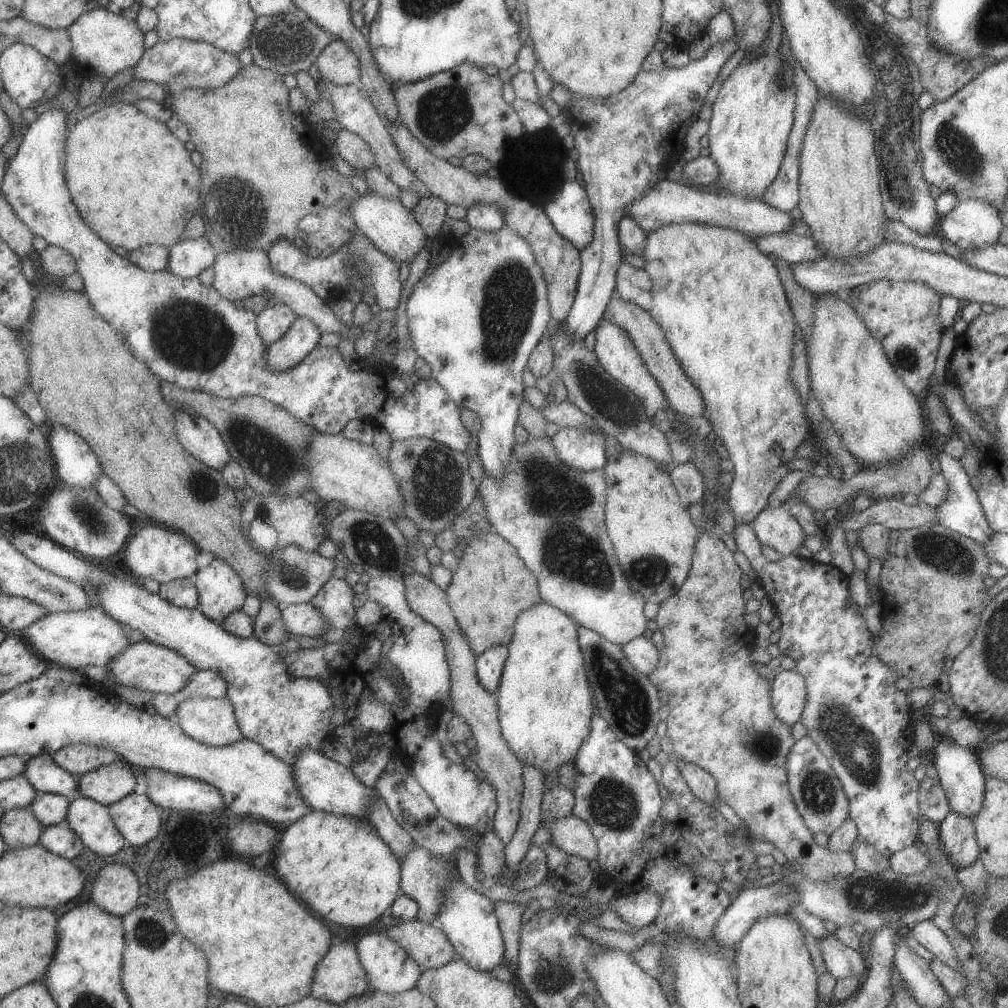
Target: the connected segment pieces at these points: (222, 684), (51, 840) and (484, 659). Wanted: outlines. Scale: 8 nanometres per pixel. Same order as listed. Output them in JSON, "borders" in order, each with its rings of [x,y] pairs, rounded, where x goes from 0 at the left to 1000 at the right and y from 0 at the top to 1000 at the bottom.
{"borders":[[[[215,665],[193,667],[188,677],[180,683],[176,692],[201,690],[201,692],[225,692],[225,675]]],[[[66,815],[45,821],[41,831],[39,831],[39,837],[47,845],[51,845],[51,847],[55,847],[59,851],[64,851],[64,853],[78,851],[80,845],[84,843],[80,831],[66,819]]],[[[487,639],[473,649],[471,667],[473,667],[475,679],[481,687],[493,687],[503,649],[505,649],[503,639]]]]}

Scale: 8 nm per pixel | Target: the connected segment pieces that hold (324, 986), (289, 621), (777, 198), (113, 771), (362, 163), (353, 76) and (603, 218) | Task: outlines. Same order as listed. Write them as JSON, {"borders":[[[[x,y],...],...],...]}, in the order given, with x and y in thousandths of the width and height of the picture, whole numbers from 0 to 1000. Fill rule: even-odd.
{"borders":[[[[338,935],[328,938],[322,946],[322,958],[318,954],[313,962],[309,974],[311,990],[340,998],[346,990],[366,986],[366,970],[356,956],[352,935]]],[[[287,599],[279,605],[279,619],[285,629],[297,633],[314,633],[320,629],[320,615],[309,599]]],[[[789,62],[789,67],[787,67],[787,73],[789,73],[789,123],[785,127],[785,133],[783,133],[783,141],[781,141],[781,151],[779,151],[779,157],[777,157],[777,163],[771,171],[771,175],[763,181],[763,185],[759,185],[759,188],[755,190],[753,198],[763,202],[765,206],[771,206],[775,210],[785,210],[789,206],[793,206],[793,159],[791,159],[791,153],[793,153],[793,147],[795,147],[795,135],[797,135],[797,129],[799,129],[799,123],[803,121],[803,113],[805,113],[805,107],[809,105],[809,97],[811,97],[811,87],[809,83],[801,77],[801,73],[793,67],[793,63]]],[[[120,752],[78,770],[78,786],[82,792],[88,792],[102,800],[110,800],[124,790],[134,788],[134,780],[136,768],[130,766],[130,762]]],[[[336,129],[336,131],[332,131],[330,137],[332,137],[330,145],[334,147],[334,153],[338,155],[338,159],[342,163],[346,163],[346,167],[360,171],[362,167],[372,165],[366,145],[354,133]]],[[[328,40],[322,44],[313,60],[316,77],[322,77],[334,85],[356,83],[358,81],[358,63],[346,46],[338,40]]],[[[727,32],[725,38],[715,38],[709,44],[703,46],[699,56],[688,60],[684,58],[680,65],[674,67],[662,67],[656,65],[654,71],[646,69],[640,71],[636,69],[630,73],[630,77],[614,91],[604,93],[604,95],[576,95],[576,93],[566,93],[564,105],[555,107],[555,113],[559,115],[561,123],[564,123],[566,131],[564,135],[568,137],[568,149],[572,149],[572,165],[576,169],[576,177],[580,181],[580,192],[584,196],[586,208],[588,208],[588,234],[574,248],[576,256],[576,270],[572,278],[572,290],[568,304],[563,312],[563,317],[559,319],[559,329],[563,333],[564,341],[578,339],[594,321],[594,317],[600,312],[600,306],[606,296],[610,296],[610,268],[614,260],[618,260],[618,248],[614,244],[614,234],[612,234],[612,220],[620,212],[620,208],[634,196],[638,196],[648,185],[654,185],[656,179],[662,179],[662,167],[678,153],[680,149],[680,135],[684,131],[684,123],[689,123],[693,119],[695,107],[699,103],[701,91],[705,83],[713,77],[717,63],[723,60],[723,56],[733,48],[731,34]]]]}

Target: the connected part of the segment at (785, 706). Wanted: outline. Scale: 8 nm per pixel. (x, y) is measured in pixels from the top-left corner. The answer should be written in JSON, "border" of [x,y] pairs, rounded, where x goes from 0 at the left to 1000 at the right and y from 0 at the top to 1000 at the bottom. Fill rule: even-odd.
{"border":[[[773,665],[765,677],[765,702],[777,718],[791,718],[799,702],[799,673],[791,665]]]}

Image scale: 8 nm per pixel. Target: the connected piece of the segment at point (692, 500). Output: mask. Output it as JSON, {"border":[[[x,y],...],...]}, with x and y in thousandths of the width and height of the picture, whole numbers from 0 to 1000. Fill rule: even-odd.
{"border":[[[686,458],[670,462],[664,468],[664,474],[666,474],[666,480],[678,502],[684,504],[691,498],[697,498],[697,476]]]}

